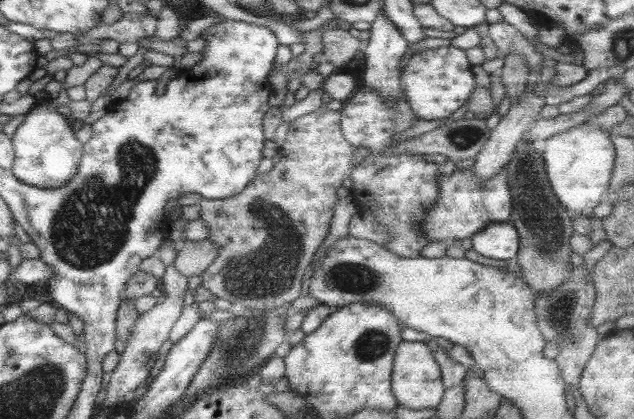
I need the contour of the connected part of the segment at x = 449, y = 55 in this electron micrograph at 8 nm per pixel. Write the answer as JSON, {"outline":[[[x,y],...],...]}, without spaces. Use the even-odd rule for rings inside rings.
{"outline":[[[453,45],[428,47],[410,56],[399,74],[399,83],[406,102],[417,116],[417,120],[448,118],[461,108],[477,86],[470,66],[467,63],[466,51]]]}

